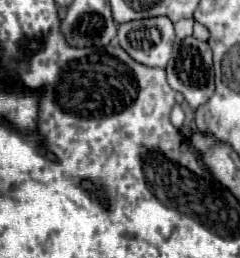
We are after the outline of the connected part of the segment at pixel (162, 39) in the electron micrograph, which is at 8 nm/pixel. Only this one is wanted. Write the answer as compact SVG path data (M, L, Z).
M157 16L119 24L117 38L133 60L145 66L165 68L173 50L175 30L167 16Z

